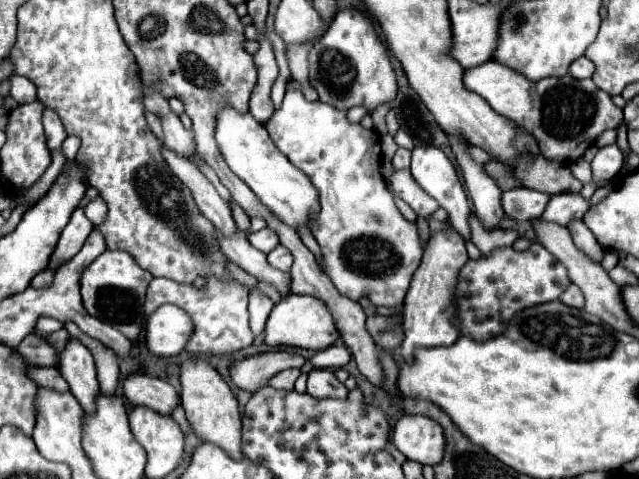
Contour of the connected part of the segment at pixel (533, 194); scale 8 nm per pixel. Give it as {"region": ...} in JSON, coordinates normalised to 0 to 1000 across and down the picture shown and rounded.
{"region":[[[804,390],[786,399],[786,436],[804,461],[833,461],[848,449],[858,415],[861,411],[854,403],[823,390]]]}

